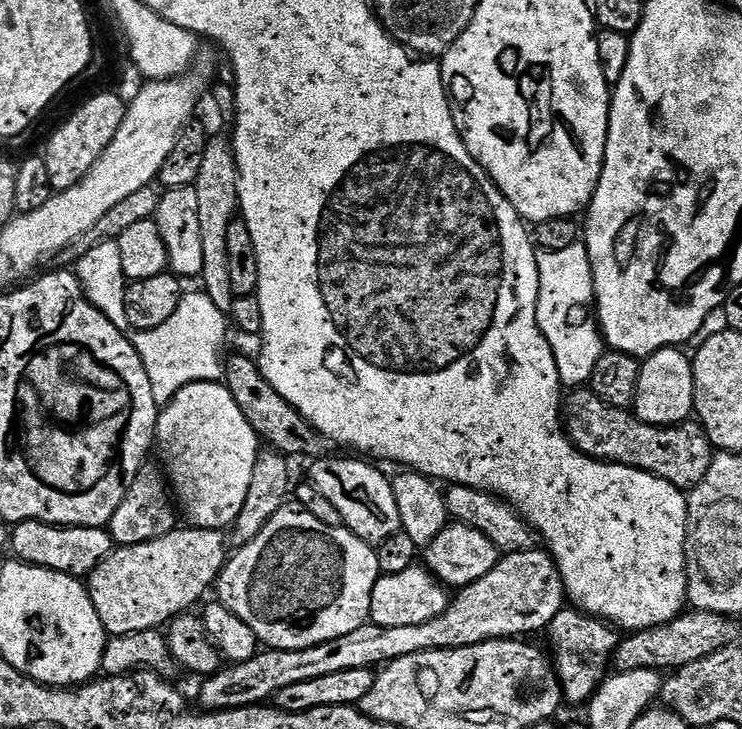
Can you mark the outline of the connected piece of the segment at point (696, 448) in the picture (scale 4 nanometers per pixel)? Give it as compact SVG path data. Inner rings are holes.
M576 390L572 401L566 404L566 431L573 444L593 460L610 464L624 464L652 476L662 478L681 490L699 489L712 471L714 445L707 433L692 422L660 428L644 424L631 411L612 408L591 391Z

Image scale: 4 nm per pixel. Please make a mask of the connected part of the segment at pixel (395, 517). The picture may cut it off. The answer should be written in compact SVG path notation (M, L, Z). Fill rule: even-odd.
M356 458L356 459L360 459L360 460L328 460L328 459L325 459L323 462L320 462L320 463L325 462L325 464L320 464L317 466L316 469L313 470L312 484L314 487L317 488L318 491L320 491L321 498L324 500L329 500L330 503L328 504L331 505L333 509L336 509L339 512L339 514L341 514L341 518L343 520L343 527L348 528L358 538L362 538L363 540L365 540L367 544L371 544L373 546L384 546L393 537L401 535L401 532L402 532L399 502L396 499L396 490L393 484L393 481L391 479L387 480L387 478L384 477L383 474L380 473L379 470L376 469L374 465L366 464L364 461L362 461L365 459L362 459L362 458Z

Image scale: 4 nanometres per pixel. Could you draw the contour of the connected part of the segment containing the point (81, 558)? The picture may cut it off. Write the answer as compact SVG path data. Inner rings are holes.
M25 520L15 525L10 542L11 551L16 551L21 561L34 568L48 568L52 572L64 572L67 576L88 578L101 562L108 559L114 551L114 541L100 526L74 528L44 524L38 520Z

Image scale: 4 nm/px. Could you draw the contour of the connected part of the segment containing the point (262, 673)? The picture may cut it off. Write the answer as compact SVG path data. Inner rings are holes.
M544 550L507 553L494 566L494 570L486 574L486 578L478 578L478 582L464 586L455 595L447 611L430 623L372 630L376 632L345 639L331 650L264 650L246 663L221 667L216 675L209 675L203 681L202 684L205 684L200 688L199 707L209 712L255 708L271 701L290 686L310 678L351 668L372 668L376 664L384 666L415 652L425 653L434 648L465 648L485 644L488 640L524 638L527 632L540 632L544 627L547 629L566 608L564 579L560 576L557 561Z

